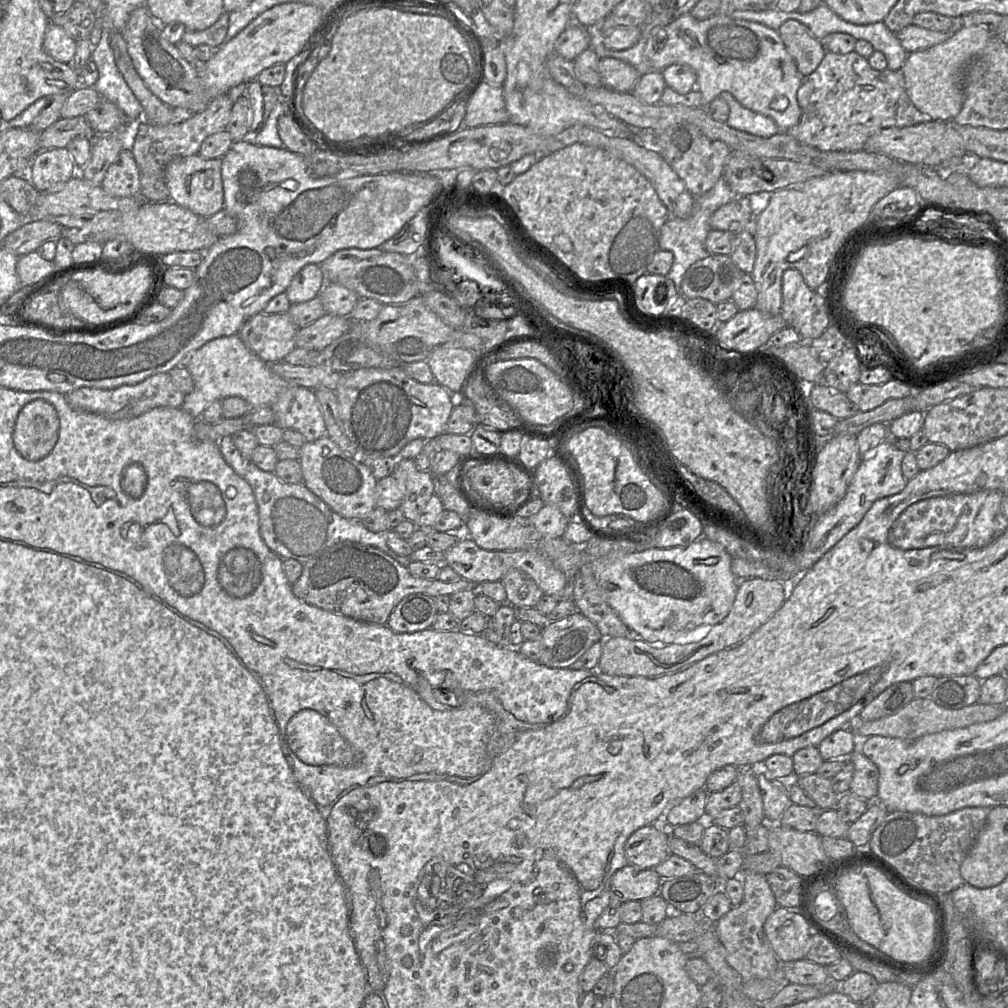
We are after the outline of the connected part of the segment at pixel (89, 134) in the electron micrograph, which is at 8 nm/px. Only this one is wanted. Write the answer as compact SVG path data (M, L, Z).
M85 116L61 118L41 132L39 151L64 148L76 137L84 136L88 139L94 139L96 134Z

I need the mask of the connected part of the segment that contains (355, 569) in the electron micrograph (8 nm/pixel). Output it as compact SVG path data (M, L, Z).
M341 541L327 548L317 557L303 564L300 578L292 585L294 595L301 601L344 616L374 624L386 624L390 613L405 596L423 593L431 597L452 595L462 590L475 590L474 583L461 578L457 582L443 582L413 576L398 561L381 549L354 541Z

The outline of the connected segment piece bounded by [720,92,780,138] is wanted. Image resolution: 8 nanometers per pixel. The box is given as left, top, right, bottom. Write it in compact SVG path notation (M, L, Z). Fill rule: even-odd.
M722 92L720 96L730 108L726 122L729 127L761 138L770 138L780 132L771 118L743 107L730 92Z

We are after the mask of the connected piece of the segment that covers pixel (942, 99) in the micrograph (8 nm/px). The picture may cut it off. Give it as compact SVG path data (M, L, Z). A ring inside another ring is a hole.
M964 26L940 44L908 53L901 69L902 78L909 98L926 118L953 121L960 113L964 102L961 84L963 68L985 48L990 36L990 31L982 26Z

